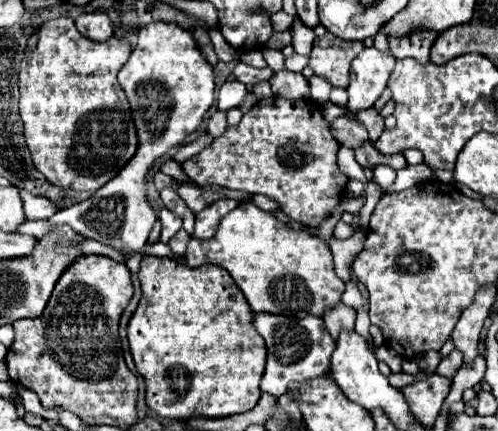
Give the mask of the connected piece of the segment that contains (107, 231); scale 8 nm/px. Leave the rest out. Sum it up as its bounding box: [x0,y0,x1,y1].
[16,21,213,255]

